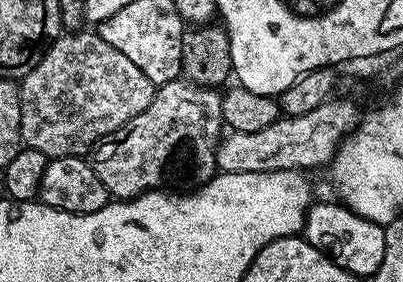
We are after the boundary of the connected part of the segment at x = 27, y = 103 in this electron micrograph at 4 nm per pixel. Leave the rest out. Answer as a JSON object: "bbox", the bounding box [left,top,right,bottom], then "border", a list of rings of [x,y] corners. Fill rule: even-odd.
{"bbox":[19,32,157,159],"border":[[[64,32],[53,42],[46,53],[42,56],[42,60],[38,60],[38,64],[26,77],[19,79],[20,99],[22,100],[22,143],[29,150],[37,150],[42,152],[48,159],[53,158],[75,158],[84,156],[89,153],[90,148],[104,141],[108,135],[114,133],[118,128],[122,128],[130,120],[134,120],[134,116],[138,116],[142,112],[146,112],[146,108],[150,108],[150,104],[154,100],[157,92],[156,83],[149,80],[146,72],[142,72],[142,68],[138,68],[138,64],[131,62],[126,56],[122,56],[122,52],[118,52],[118,48],[110,48],[110,44],[106,44],[106,40],[100,38],[99,33],[84,34],[85,32]]]}

